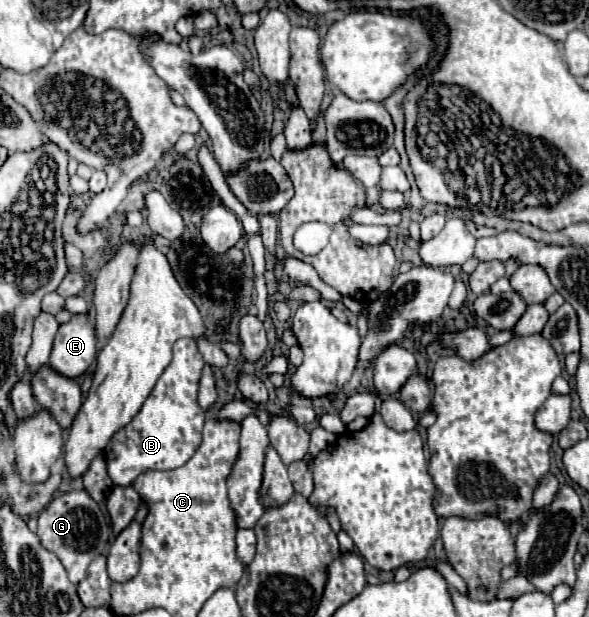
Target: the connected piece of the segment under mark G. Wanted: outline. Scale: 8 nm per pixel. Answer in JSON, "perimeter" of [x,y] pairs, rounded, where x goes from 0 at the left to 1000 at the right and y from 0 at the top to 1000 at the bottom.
{"perimeter":[[[117,796],[97,802],[63,838],[63,870],[70,883],[100,903],[117,942],[127,948],[148,932],[151,912],[182,893],[185,867],[188,861],[178,848],[178,835],[148,796]]]}

